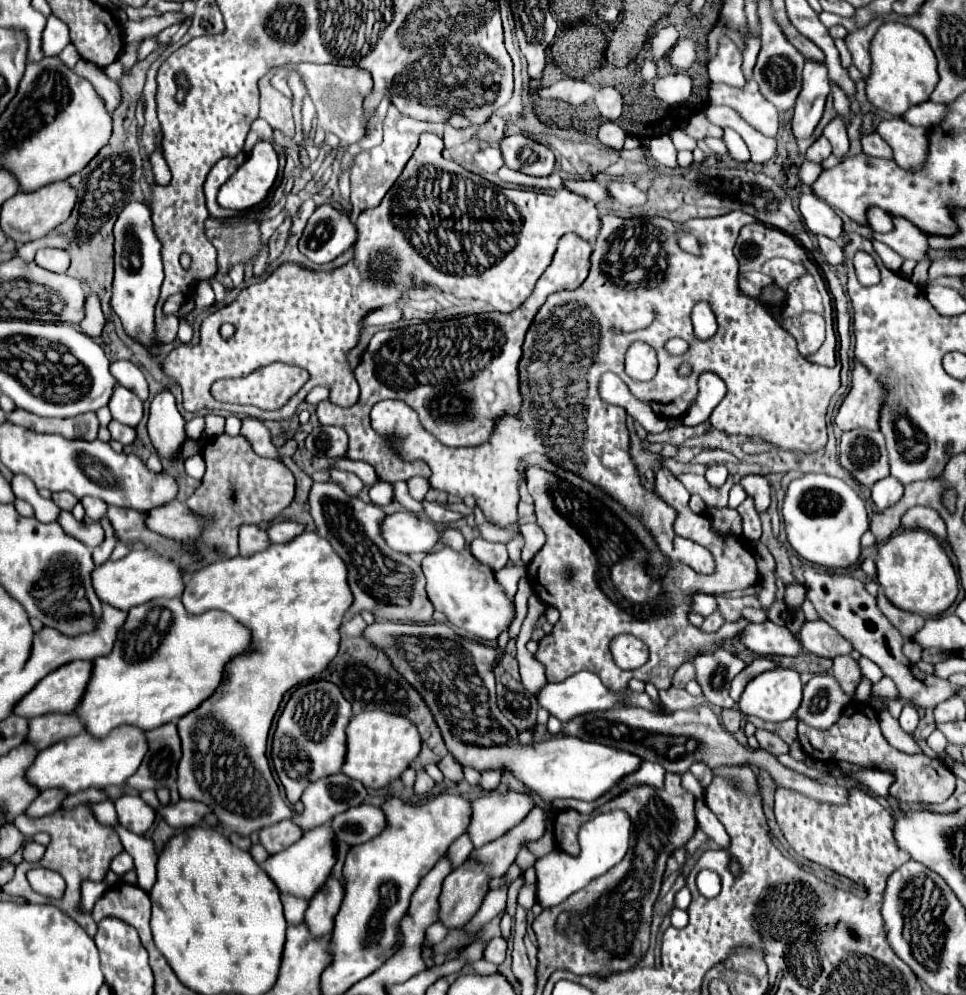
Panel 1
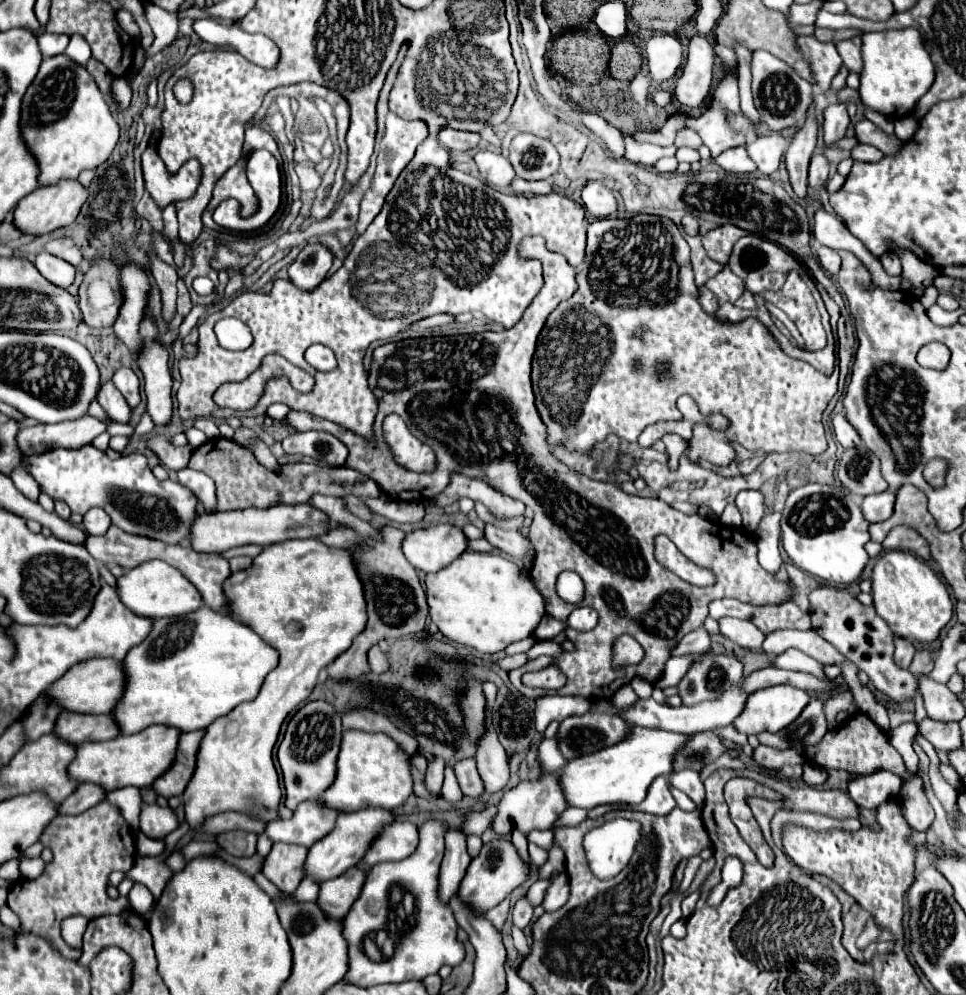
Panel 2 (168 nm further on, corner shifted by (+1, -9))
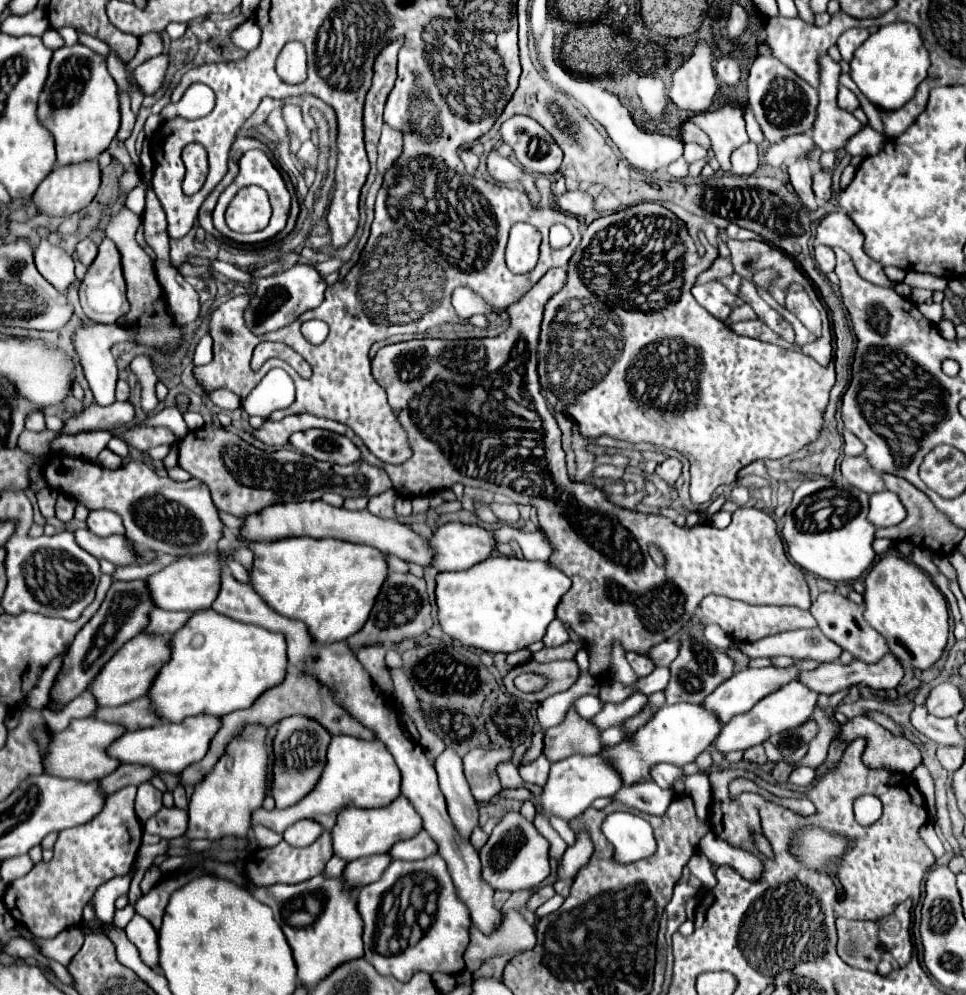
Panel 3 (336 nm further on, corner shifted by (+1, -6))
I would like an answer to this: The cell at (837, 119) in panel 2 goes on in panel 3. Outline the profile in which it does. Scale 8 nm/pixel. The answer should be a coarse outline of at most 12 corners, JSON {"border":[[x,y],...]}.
{"border":[[839,86],[839,106],[847,112],[859,108],[857,96]]}

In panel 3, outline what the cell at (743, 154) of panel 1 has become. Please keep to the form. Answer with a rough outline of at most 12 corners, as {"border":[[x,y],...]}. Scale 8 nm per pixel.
{"border":[[747,142],[731,156],[733,174],[759,168],[757,144]]}

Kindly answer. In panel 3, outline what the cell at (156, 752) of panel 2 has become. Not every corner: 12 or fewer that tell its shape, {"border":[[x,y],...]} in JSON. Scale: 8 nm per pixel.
{"border":[[219,716],[127,732],[109,746],[123,764],[183,772],[221,728]]}

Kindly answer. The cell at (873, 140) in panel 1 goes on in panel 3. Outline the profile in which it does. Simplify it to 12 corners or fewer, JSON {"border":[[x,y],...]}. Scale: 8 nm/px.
{"border":[[867,124],[845,144],[851,156],[873,156],[885,136]]}

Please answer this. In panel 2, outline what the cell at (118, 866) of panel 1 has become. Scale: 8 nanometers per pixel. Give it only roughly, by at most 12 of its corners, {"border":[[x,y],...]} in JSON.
{"border":[[141,883],[129,891],[131,907],[147,913],[155,903],[151,891]]}

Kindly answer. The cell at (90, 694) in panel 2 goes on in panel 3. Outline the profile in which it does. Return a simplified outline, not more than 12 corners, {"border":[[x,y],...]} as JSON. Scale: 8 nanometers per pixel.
{"border":[[139,634],[91,684],[99,706],[147,696],[169,638]]}

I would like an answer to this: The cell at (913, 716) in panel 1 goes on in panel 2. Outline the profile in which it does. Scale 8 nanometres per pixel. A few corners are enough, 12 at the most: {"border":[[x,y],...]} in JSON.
{"border":[[915,723],[889,731],[893,747],[901,753],[909,773],[917,773],[913,739]]}

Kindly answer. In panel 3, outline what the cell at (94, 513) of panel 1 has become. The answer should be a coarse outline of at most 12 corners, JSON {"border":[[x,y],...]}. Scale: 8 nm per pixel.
{"border":[[91,510],[89,530],[101,538],[125,534],[121,516]]}

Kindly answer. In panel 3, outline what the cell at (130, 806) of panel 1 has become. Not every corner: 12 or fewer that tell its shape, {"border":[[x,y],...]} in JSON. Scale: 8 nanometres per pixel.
{"border":[[161,808],[143,824],[165,840],[187,832],[187,812]]}

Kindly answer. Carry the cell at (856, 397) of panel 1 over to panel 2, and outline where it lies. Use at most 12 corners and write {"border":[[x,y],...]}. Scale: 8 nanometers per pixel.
{"border":[[845,413],[833,417],[837,441],[847,447],[861,445],[855,427],[845,419]]}

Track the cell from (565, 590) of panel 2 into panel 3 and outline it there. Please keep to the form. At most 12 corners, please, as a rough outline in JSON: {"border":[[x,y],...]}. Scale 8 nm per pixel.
{"border":[[491,556],[437,576],[439,622],[463,646],[543,640],[571,580]]}

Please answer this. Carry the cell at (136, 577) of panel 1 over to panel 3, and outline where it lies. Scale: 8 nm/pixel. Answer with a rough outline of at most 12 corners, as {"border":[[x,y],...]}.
{"border":[[221,554],[179,558],[147,578],[161,610],[211,608]]}

